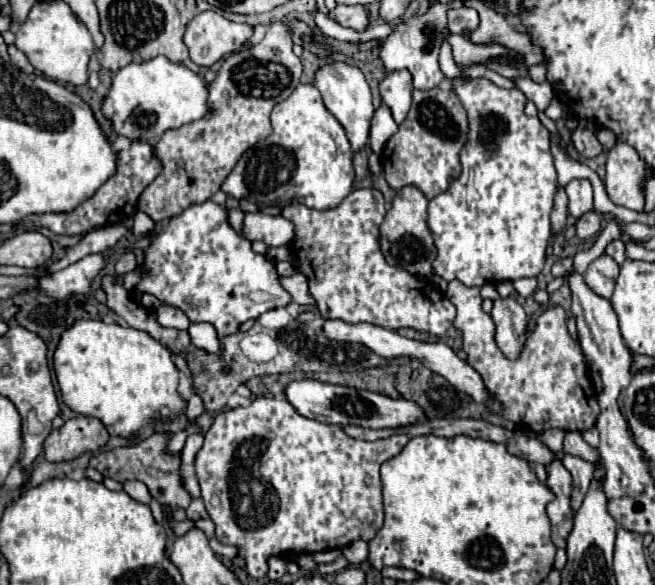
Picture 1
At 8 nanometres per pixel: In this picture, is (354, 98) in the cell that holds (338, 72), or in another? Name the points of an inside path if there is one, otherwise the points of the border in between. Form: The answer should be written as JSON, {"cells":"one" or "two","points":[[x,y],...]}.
{"cells":"one","points":[[352,82]]}

